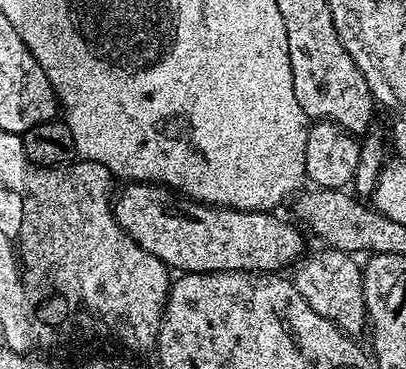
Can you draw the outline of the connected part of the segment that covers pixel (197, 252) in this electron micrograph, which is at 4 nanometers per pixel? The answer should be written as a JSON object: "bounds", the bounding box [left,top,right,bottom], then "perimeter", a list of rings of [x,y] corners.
{"bounds":[113,182,304,273],"perimeter":[[[127,182],[122,186],[113,200],[115,221],[141,250],[153,254],[176,273],[278,273],[304,255],[304,229],[290,219],[278,220],[271,212],[242,212],[239,208],[201,204],[160,184]]]}

